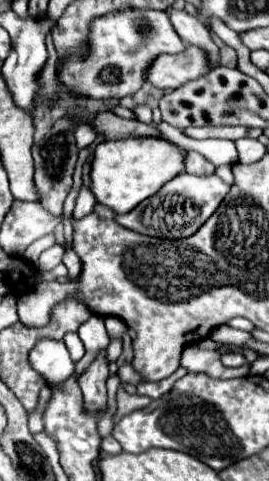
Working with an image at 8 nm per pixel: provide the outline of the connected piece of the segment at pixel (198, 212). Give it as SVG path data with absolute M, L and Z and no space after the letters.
M180 174L180 178L172 178L156 198L148 198L148 202L140 202L136 210L130 210L128 214L116 216L116 222L128 230L134 230L138 234L156 236L156 238L186 238L194 234L220 206L224 196L228 194L228 186L216 176L192 176L192 174Z

